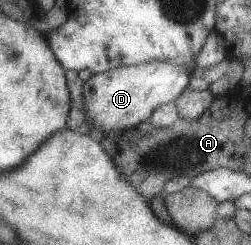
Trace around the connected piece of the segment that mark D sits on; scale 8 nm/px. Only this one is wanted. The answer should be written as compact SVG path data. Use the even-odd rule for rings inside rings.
M153 60L93 74L82 89L85 117L103 135L124 132L149 121L160 105L174 102L189 85L192 71L173 62Z

